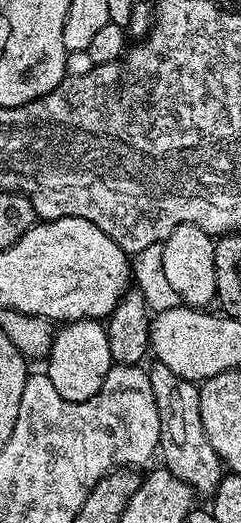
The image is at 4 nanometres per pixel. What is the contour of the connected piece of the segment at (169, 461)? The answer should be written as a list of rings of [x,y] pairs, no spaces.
[[[154,361],[149,364],[152,381],[152,397],[156,397],[156,409],[160,413],[160,437],[158,451],[164,462],[165,470],[172,472],[184,485],[194,490],[195,496],[213,496],[220,485],[224,468],[222,459],[212,449],[208,433],[204,433],[204,421],[200,421],[200,397],[198,387],[188,379],[176,377],[168,365]]]

